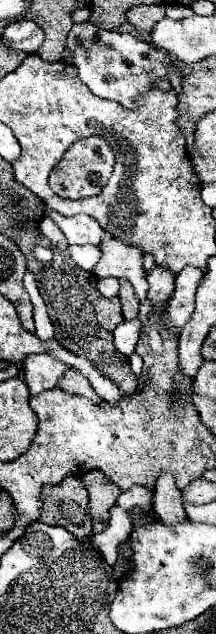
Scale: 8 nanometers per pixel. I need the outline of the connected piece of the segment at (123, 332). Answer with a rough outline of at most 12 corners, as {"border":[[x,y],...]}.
{"border":[[139,317],[123,321],[113,331],[117,351],[129,357],[135,351]]}

